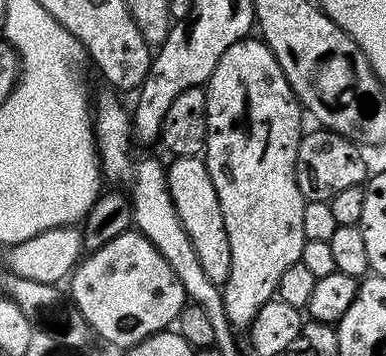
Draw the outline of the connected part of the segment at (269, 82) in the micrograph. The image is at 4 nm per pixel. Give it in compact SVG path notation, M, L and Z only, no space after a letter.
M258 37L242 38L213 68L213 76L205 83L207 91L207 148L205 161L213 188L217 188L217 200L221 200L221 216L225 216L225 232L229 232L231 267L229 280L221 287L225 316L236 331L246 331L253 316L269 299L276 297L281 276L297 264L301 248L307 242L305 228L301 224L301 212L305 199L297 188L295 161L299 140L305 133L305 111L295 98L281 64L273 52Z

